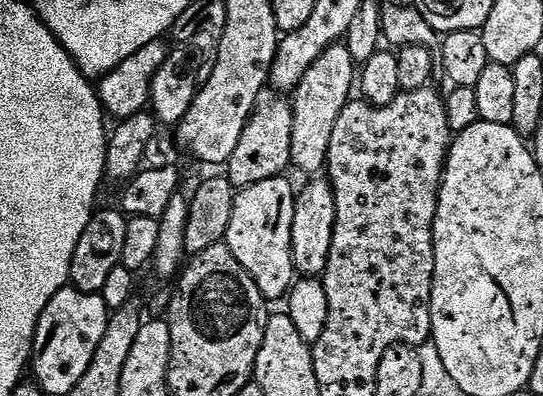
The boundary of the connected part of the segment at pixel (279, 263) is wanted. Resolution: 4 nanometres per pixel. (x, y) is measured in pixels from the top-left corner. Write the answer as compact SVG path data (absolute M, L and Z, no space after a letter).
M288 177L267 179L238 191L225 243L267 302L281 301L293 287L297 271L293 260L292 226L296 189Z

